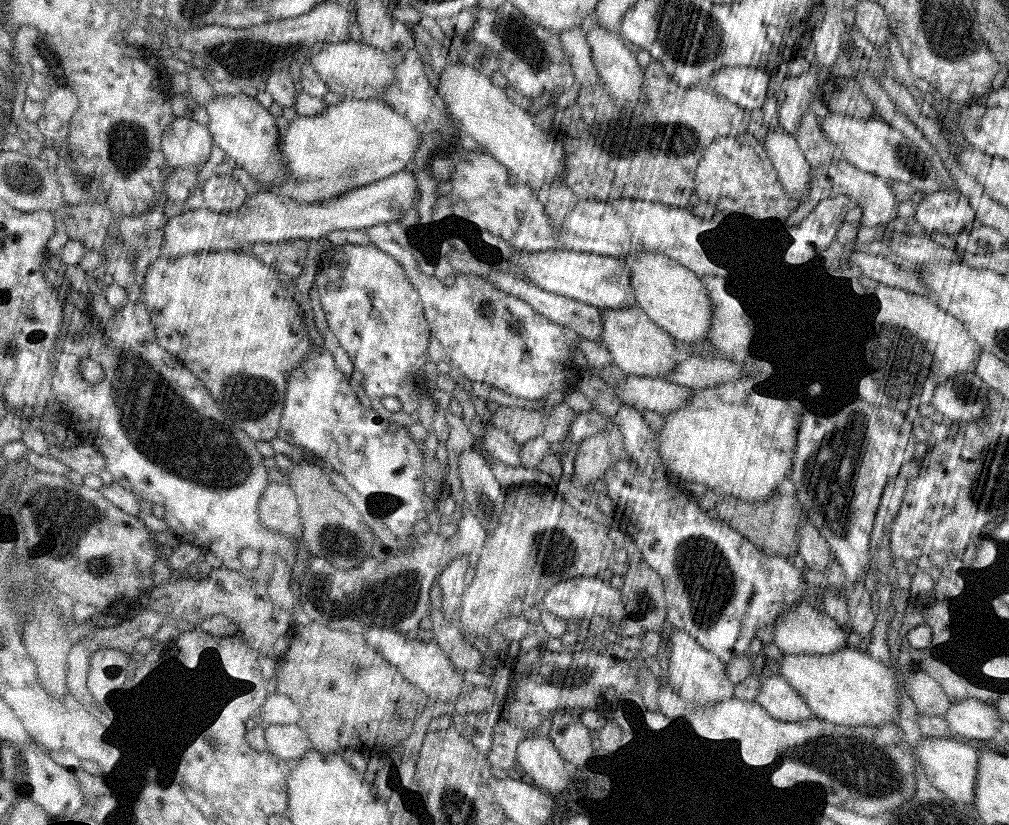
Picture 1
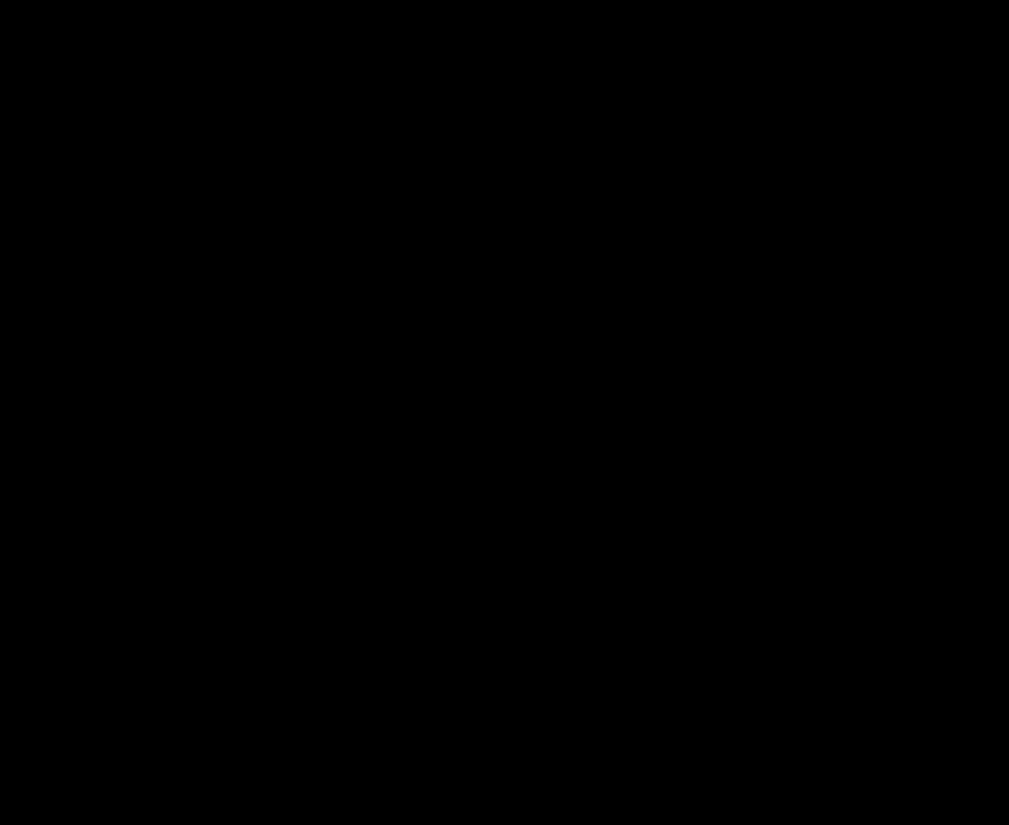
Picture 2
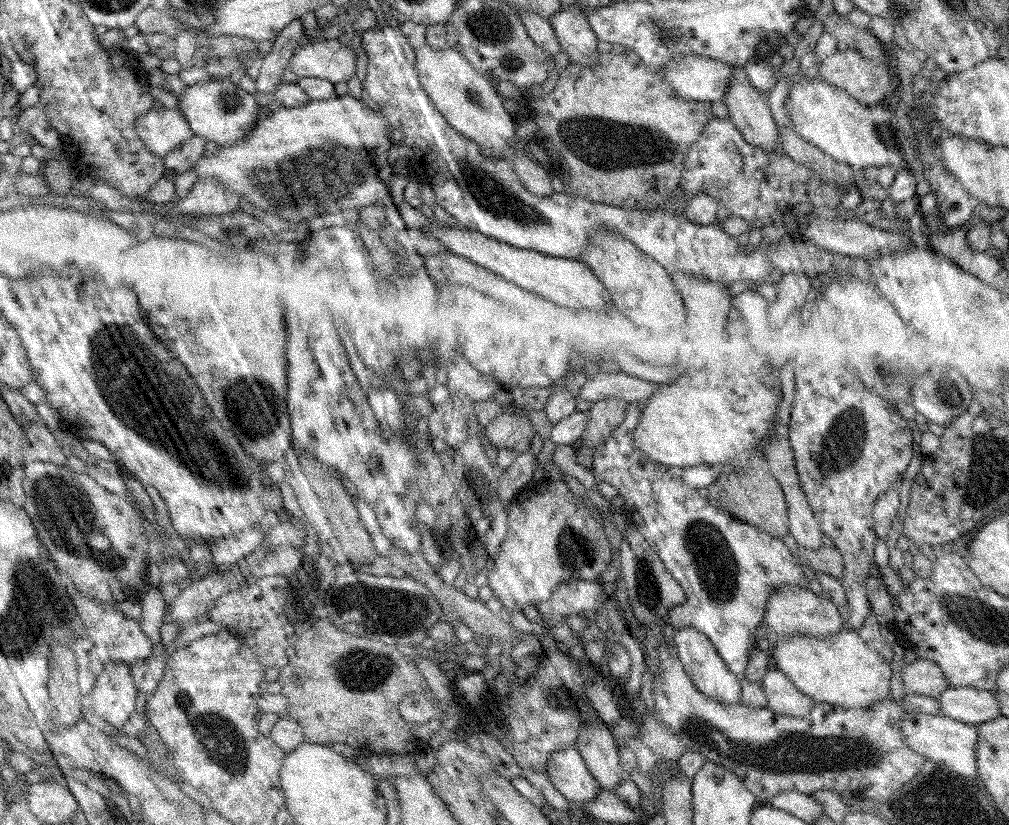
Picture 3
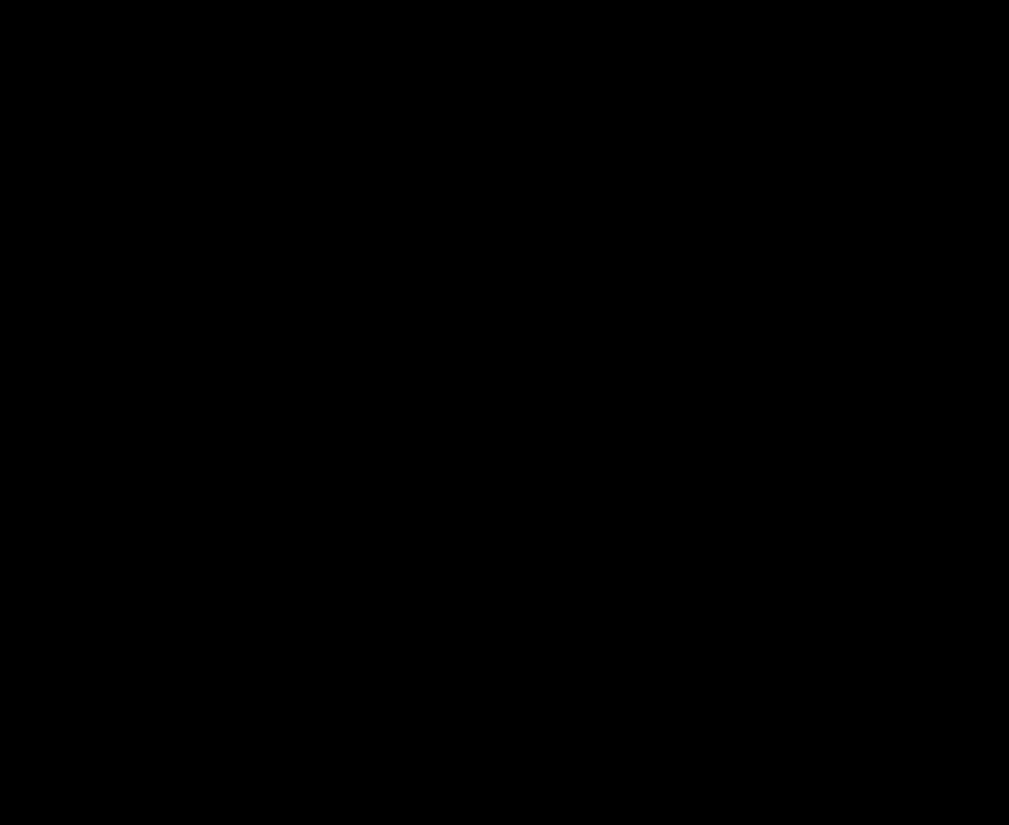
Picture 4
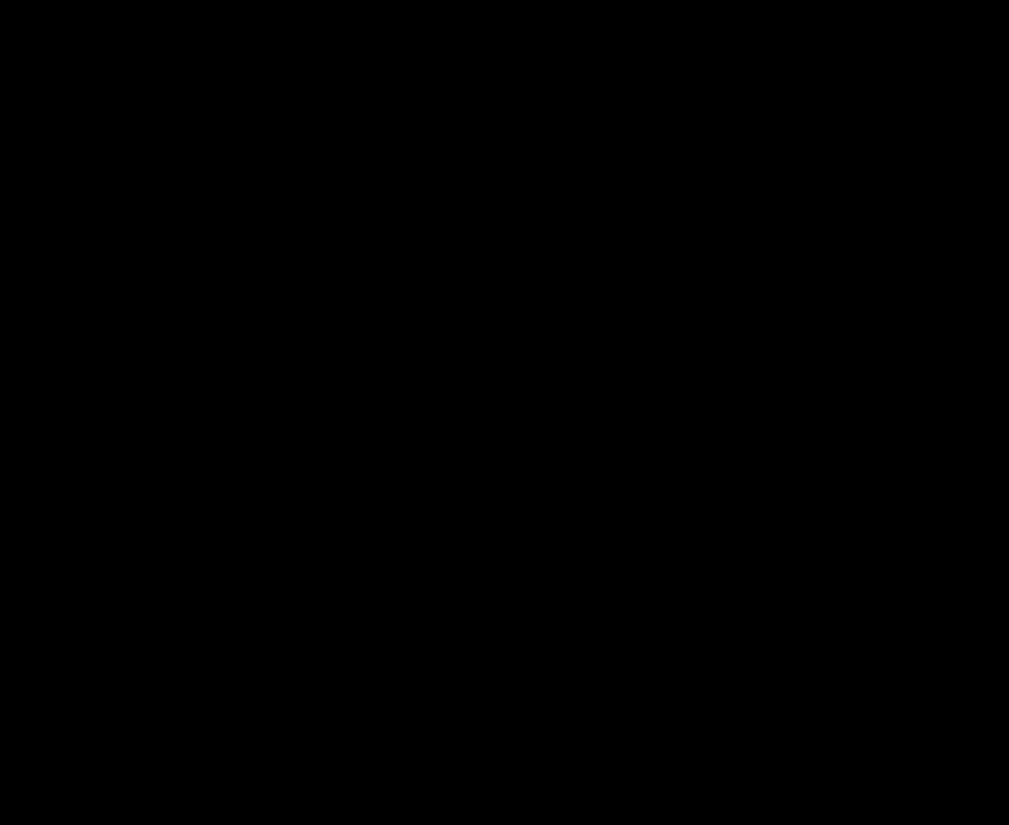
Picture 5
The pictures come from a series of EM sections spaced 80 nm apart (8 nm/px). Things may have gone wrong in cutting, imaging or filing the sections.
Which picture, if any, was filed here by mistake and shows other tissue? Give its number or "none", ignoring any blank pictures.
none

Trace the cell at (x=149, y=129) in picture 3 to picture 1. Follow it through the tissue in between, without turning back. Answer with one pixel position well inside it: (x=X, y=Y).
(x=186, y=143)

